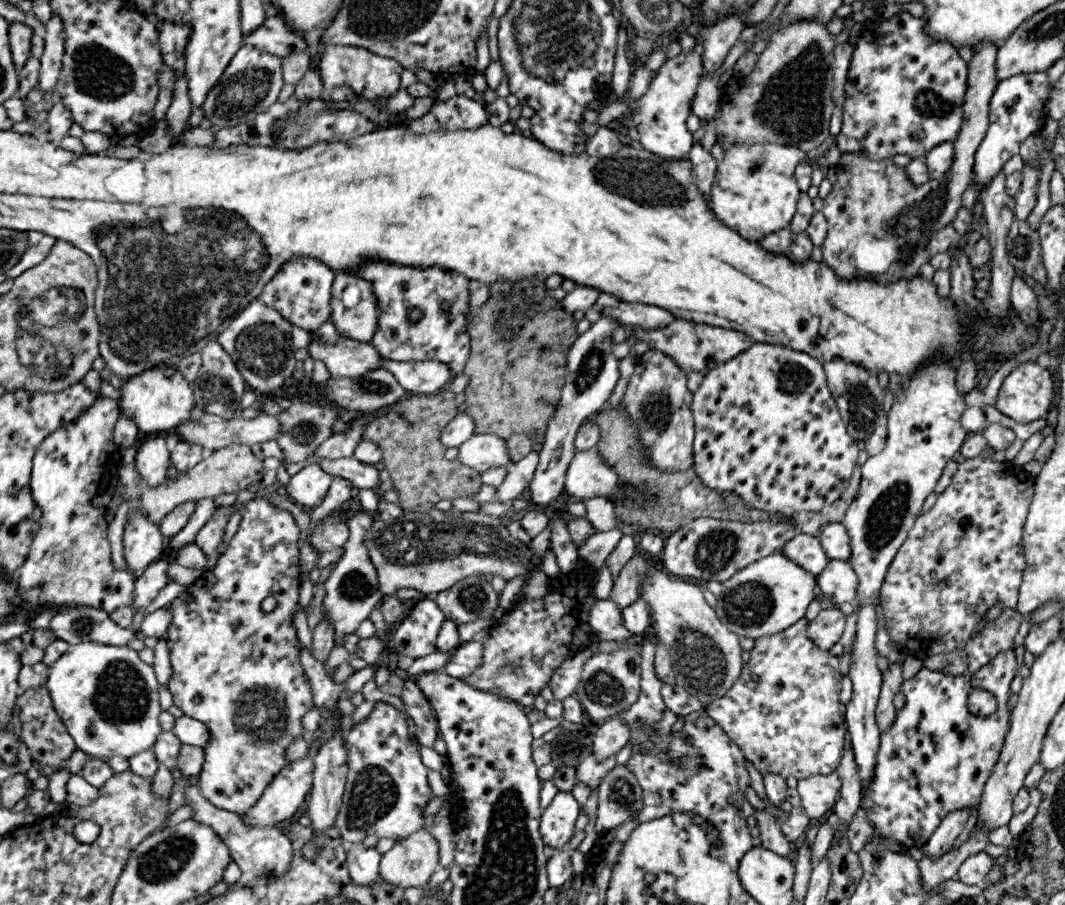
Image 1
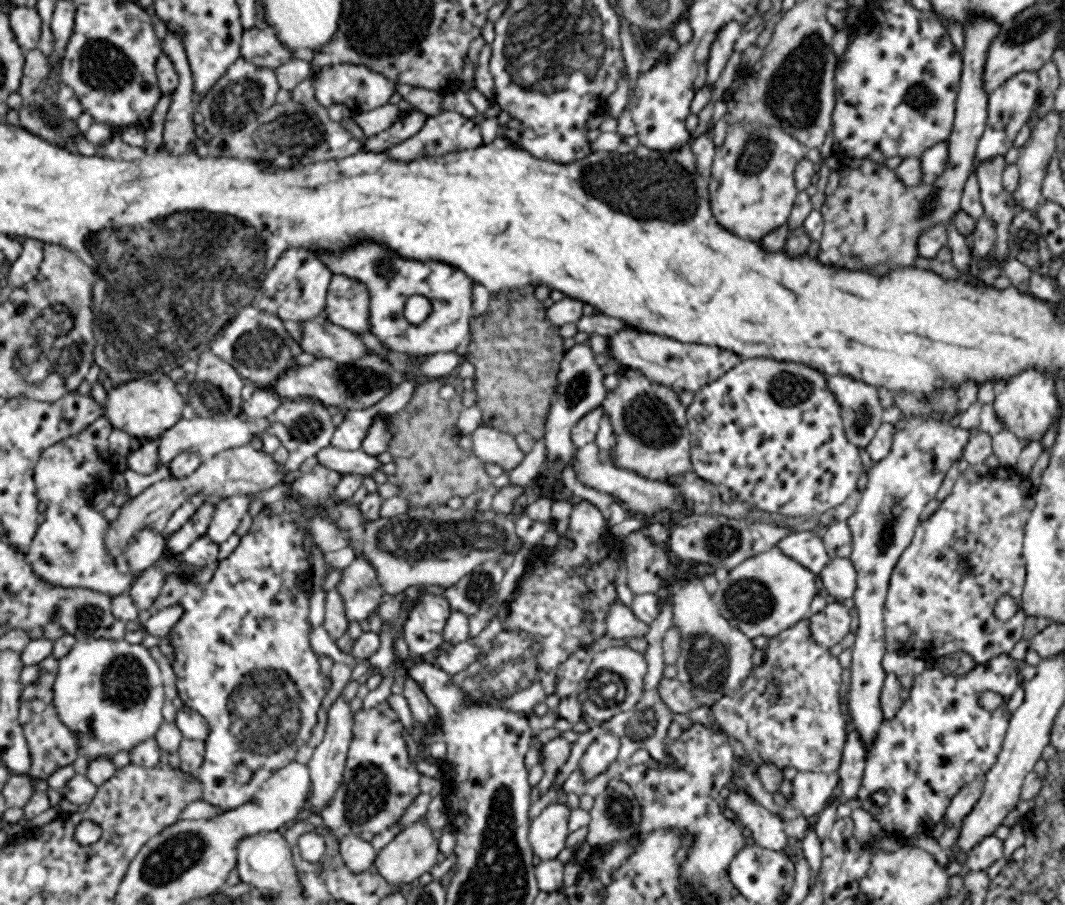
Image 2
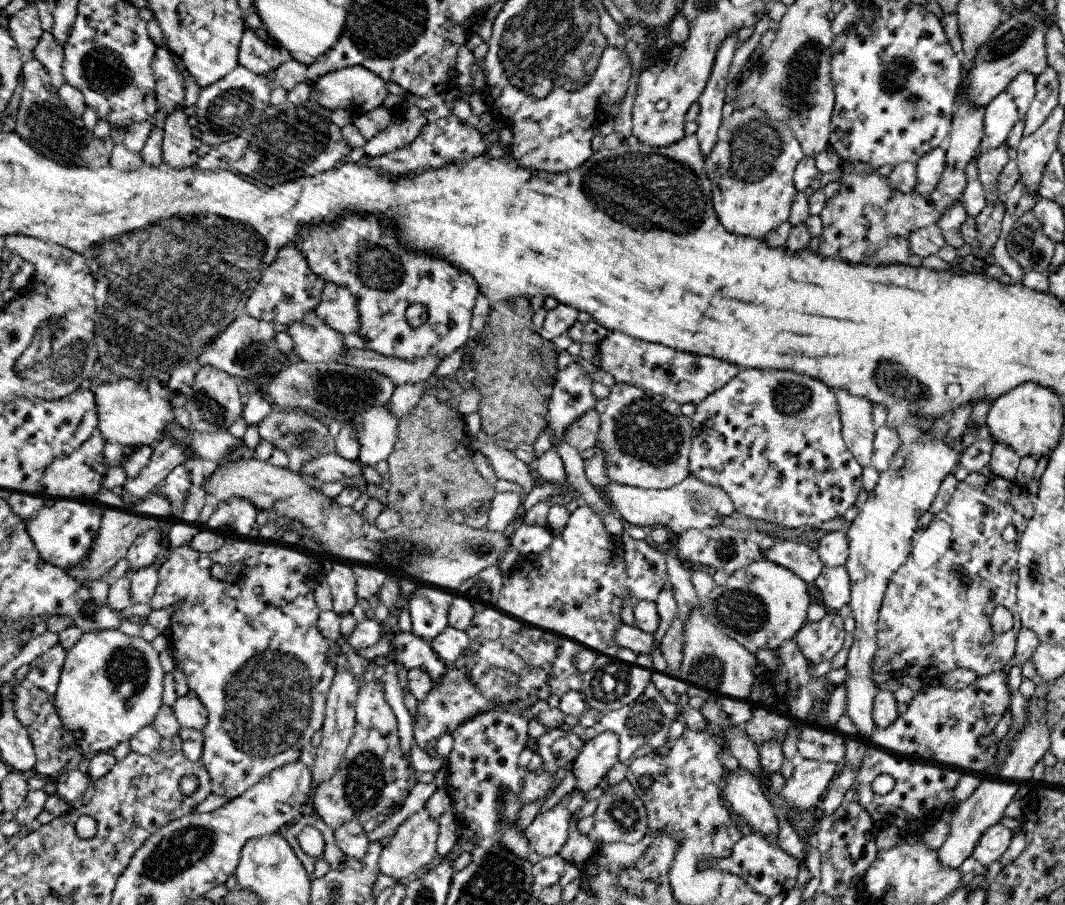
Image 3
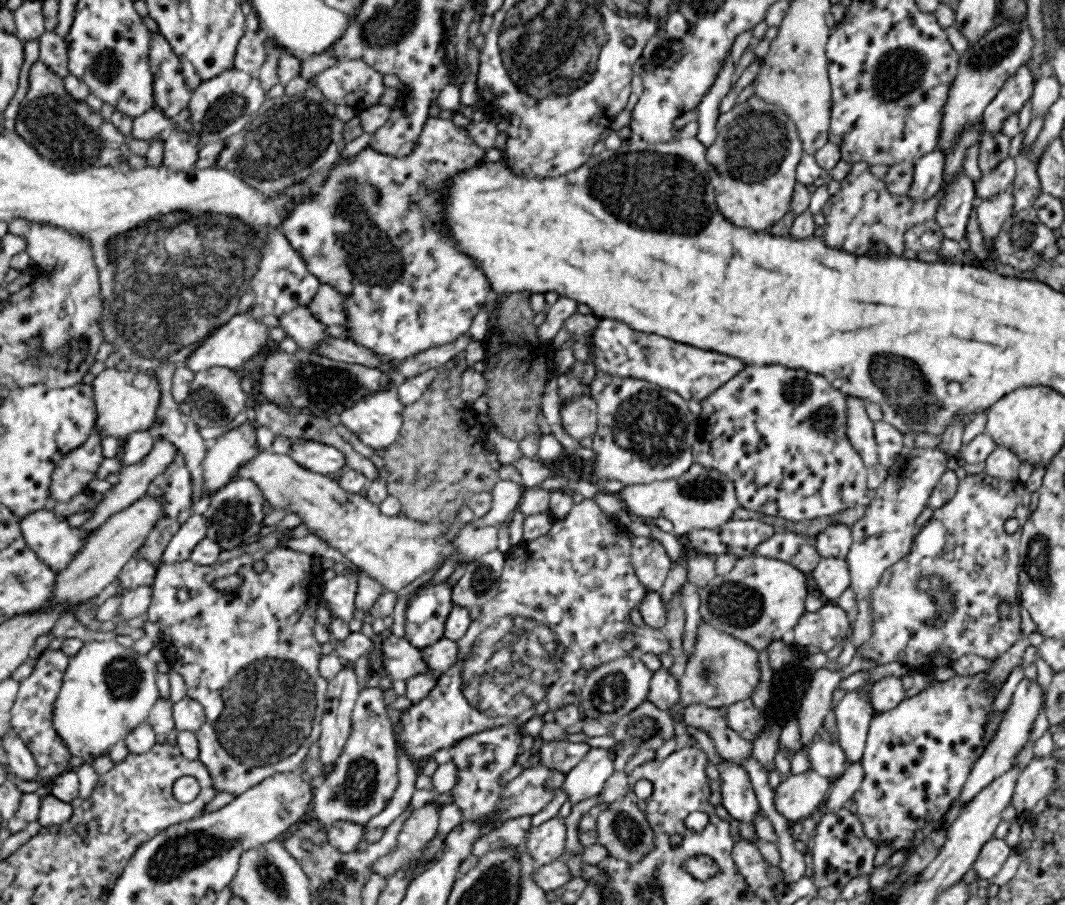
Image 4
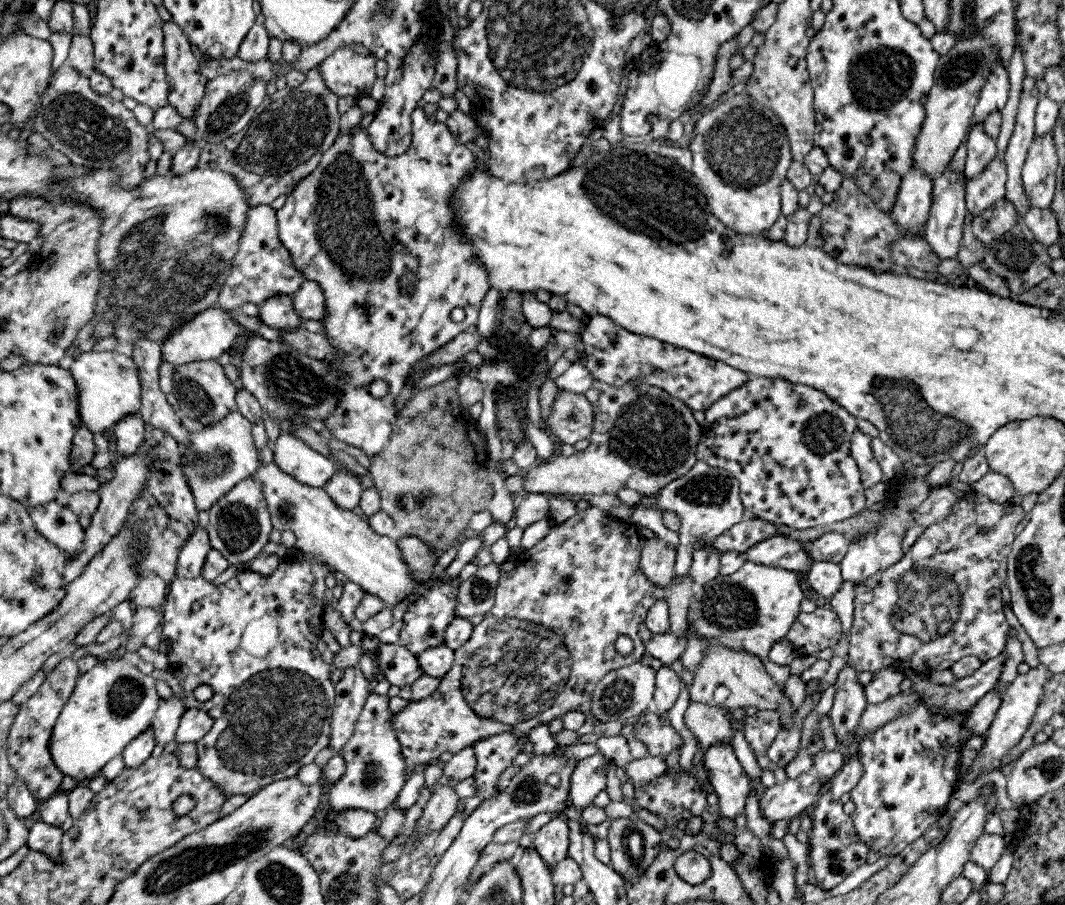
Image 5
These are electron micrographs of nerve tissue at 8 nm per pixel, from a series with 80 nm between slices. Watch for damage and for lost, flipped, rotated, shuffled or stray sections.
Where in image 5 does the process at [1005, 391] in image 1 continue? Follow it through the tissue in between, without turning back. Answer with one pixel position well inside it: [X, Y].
[1031, 451]

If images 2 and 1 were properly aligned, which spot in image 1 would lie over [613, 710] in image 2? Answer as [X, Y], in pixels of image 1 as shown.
[614, 711]

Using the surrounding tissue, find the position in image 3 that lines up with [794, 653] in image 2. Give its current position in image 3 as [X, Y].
[791, 664]

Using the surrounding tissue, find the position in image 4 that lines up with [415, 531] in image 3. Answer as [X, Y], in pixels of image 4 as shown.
[419, 518]

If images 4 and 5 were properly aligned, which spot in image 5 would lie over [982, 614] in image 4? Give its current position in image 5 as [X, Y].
[973, 617]

